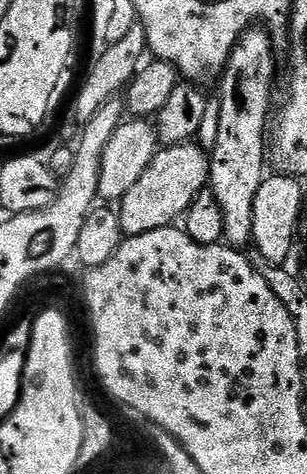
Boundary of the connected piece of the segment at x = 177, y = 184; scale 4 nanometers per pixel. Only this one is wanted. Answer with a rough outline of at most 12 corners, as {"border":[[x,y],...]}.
{"border":[[198,143],[160,148],[118,211],[124,236],[172,226],[211,175]]}

